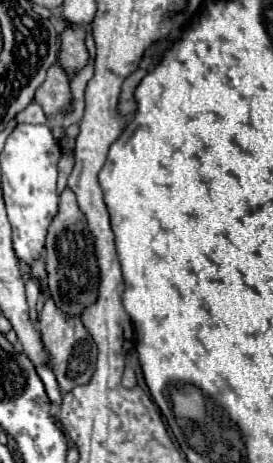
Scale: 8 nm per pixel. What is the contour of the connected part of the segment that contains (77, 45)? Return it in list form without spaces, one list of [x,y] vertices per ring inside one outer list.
[[[71,26],[61,34],[61,60],[59,64],[69,72],[81,70],[89,60],[85,48],[85,26]]]

